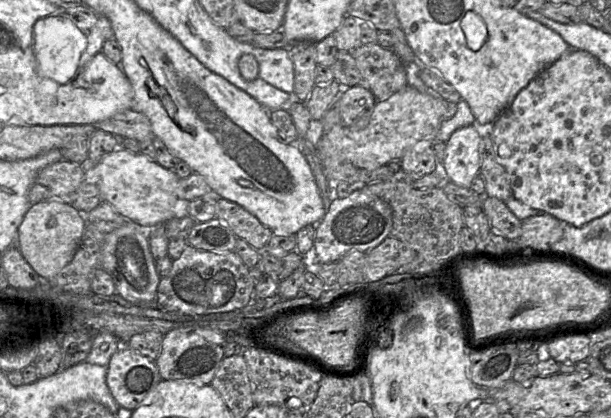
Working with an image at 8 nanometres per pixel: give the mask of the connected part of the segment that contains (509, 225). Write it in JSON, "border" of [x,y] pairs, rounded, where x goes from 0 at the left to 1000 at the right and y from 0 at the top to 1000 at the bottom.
{"border":[[[792,469],[789,502],[800,524],[804,555],[813,555],[831,574],[849,574],[854,529],[833,502],[825,481]]]}

